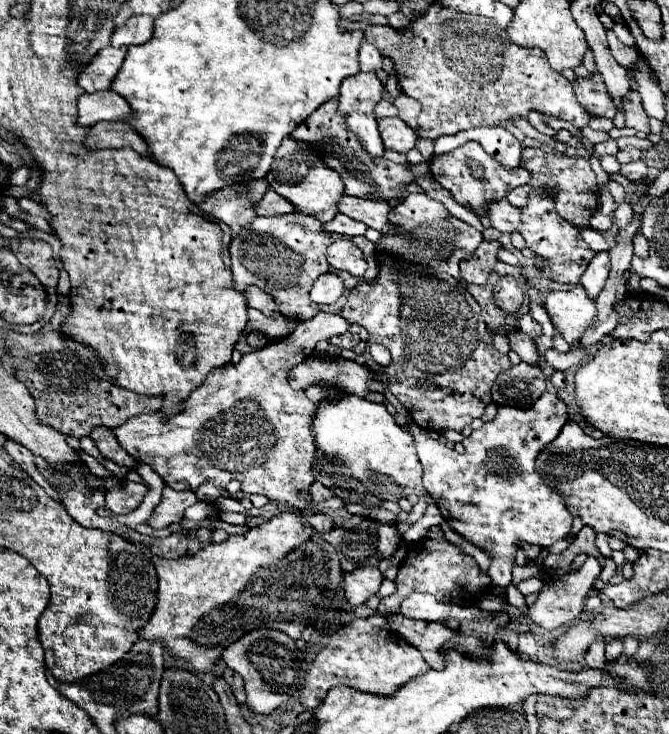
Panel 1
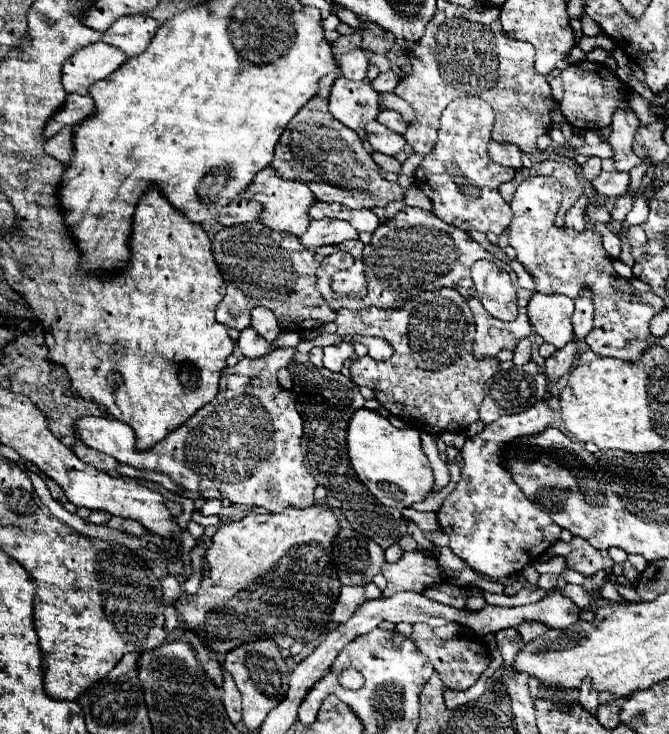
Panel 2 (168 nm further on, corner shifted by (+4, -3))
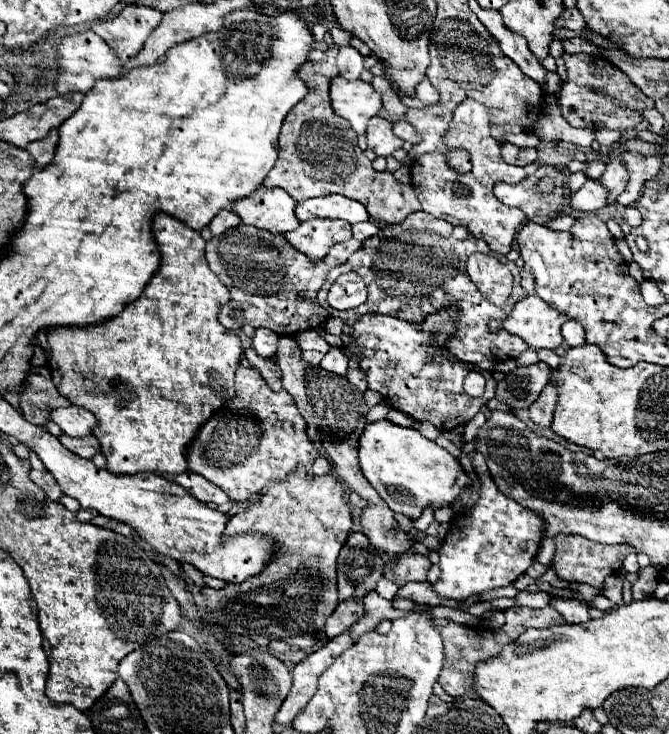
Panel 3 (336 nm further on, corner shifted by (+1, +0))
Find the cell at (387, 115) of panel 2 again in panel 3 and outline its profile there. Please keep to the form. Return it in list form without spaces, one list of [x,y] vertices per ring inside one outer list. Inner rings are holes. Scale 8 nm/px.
[[[395,121],[393,131],[395,131],[395,135],[399,135],[403,141],[409,141],[411,145],[417,145],[421,141],[421,135],[407,121]]]

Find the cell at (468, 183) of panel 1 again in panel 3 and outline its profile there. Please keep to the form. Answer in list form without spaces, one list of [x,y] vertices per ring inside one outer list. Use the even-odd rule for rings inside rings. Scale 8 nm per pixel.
[[[475,101],[461,103],[455,111],[451,125],[453,125],[453,129],[443,135],[443,143],[451,149],[453,147],[467,149],[471,153],[473,171],[467,175],[459,175],[447,167],[445,157],[441,153],[425,153],[425,155],[419,155],[411,167],[413,191],[415,191],[417,199],[421,201],[421,207],[425,213],[429,213],[437,219],[443,219],[451,225],[467,227],[467,231],[473,237],[483,239],[491,247],[491,251],[495,251],[499,255],[507,255],[513,247],[519,227],[527,221],[527,217],[521,209],[503,205],[493,195],[493,187],[499,181],[515,185],[515,183],[523,181],[527,175],[525,175],[523,167],[507,165],[503,161],[501,143],[497,139],[493,139],[489,133],[489,111],[485,107],[481,107],[481,103],[475,103]]]

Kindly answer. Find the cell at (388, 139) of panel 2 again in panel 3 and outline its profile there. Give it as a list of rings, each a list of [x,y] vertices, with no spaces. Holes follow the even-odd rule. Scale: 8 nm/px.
[[[373,117],[369,121],[365,137],[367,137],[369,149],[373,149],[381,157],[389,157],[395,149],[399,149],[403,145],[403,141],[399,137],[395,137],[391,121],[387,121],[383,117]]]

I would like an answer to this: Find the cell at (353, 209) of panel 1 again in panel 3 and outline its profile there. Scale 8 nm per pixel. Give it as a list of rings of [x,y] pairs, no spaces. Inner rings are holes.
[[[325,195],[299,201],[295,205],[295,215],[299,221],[307,221],[311,217],[329,217],[329,219],[343,219],[351,225],[369,219],[361,203],[355,203],[353,199],[347,199],[343,195]]]

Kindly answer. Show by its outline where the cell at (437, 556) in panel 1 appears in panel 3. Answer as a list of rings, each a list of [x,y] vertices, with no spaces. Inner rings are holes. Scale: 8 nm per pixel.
[[[419,553],[415,555],[403,555],[395,567],[385,567],[385,577],[399,587],[403,587],[409,581],[425,581],[427,571],[431,567],[431,561]]]

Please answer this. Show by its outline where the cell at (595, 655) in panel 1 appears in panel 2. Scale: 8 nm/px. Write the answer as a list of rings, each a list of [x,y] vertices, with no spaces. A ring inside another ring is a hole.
[[[584,678],[580,686],[580,702],[584,702],[584,708],[588,708],[592,714],[596,714],[598,708],[598,690],[592,690],[592,680]]]

